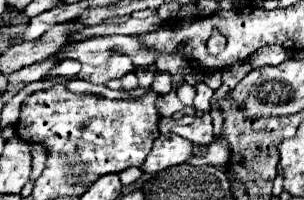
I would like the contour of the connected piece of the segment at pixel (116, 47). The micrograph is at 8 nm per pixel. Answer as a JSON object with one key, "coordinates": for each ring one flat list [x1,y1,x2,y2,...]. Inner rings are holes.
{"coordinates":[[98,36,62,50,66,50,66,58,78,58,82,64,92,66,104,66,114,54,128,56,136,68,146,68,156,60,156,52,144,52,136,44,136,36]]}

